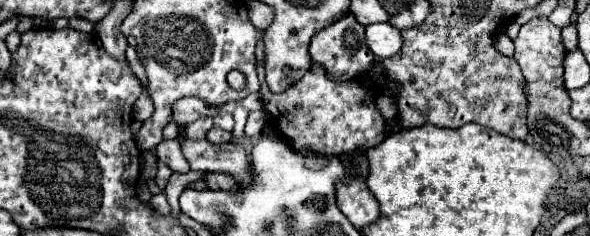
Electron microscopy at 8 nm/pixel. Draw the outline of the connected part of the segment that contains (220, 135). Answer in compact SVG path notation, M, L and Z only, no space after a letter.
M212 126L208 130L208 134L206 134L206 140L214 142L214 144L224 144L224 142L232 140L232 134L226 132L226 130L222 130L222 128L218 128L218 126Z

